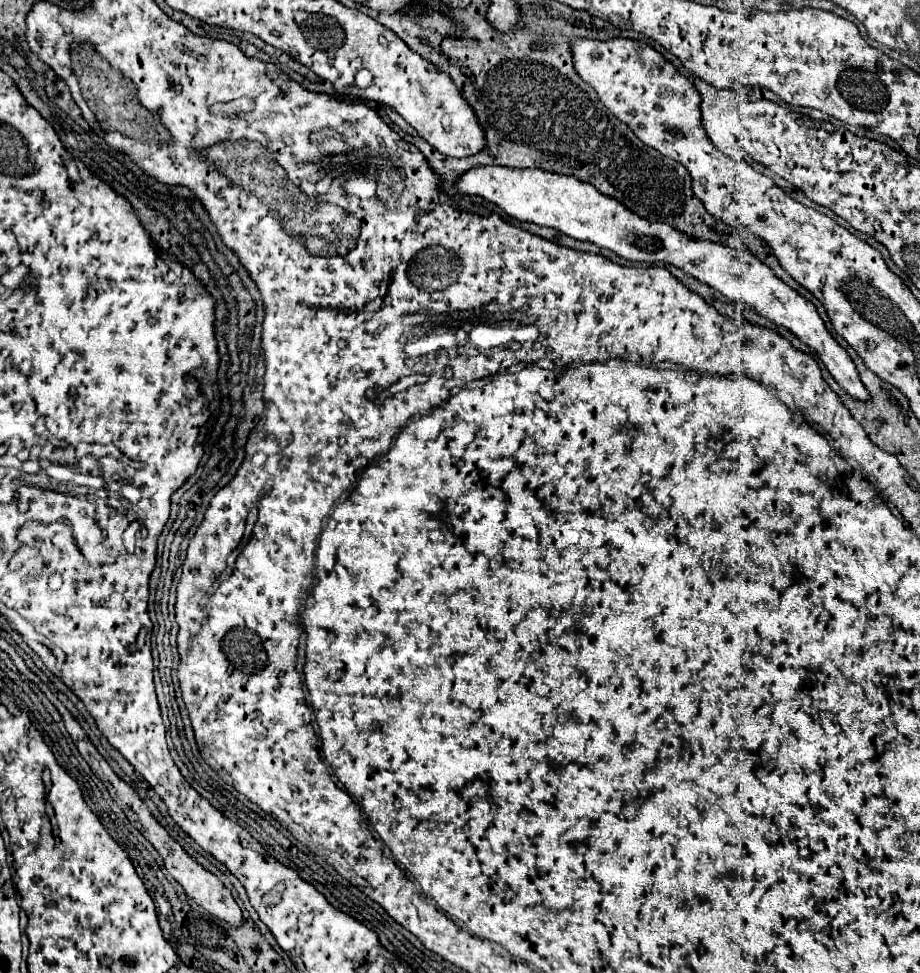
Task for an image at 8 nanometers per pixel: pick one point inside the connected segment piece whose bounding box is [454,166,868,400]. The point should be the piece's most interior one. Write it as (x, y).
(564, 203)

